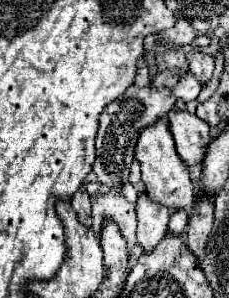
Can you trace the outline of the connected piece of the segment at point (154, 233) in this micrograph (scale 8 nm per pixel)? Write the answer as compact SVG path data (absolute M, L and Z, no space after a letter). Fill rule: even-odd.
M146 189L138 191L138 199L136 199L136 215L138 215L138 243L142 245L144 251L154 249L154 245L158 245L158 241L164 237L166 229L168 229L168 217L170 217L170 209L152 201L146 195Z

